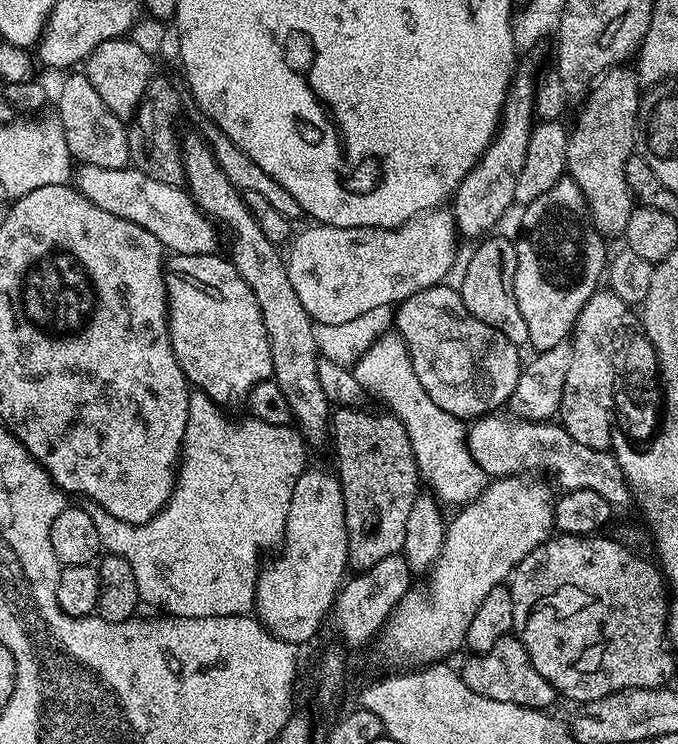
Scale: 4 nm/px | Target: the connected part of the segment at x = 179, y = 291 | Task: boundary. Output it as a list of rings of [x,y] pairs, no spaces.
[[[175,254],[167,257],[164,265],[164,281],[168,287],[168,329],[170,330],[170,342],[174,346],[174,358],[178,366],[183,370],[185,378],[193,389],[205,392],[212,401],[221,406],[236,404],[247,401],[248,391],[258,382],[269,379],[272,374],[272,359],[270,358],[270,342],[266,334],[266,326],[262,322],[262,314],[258,310],[258,302],[254,302],[254,290],[242,282],[242,274],[233,266],[231,259],[220,257],[220,254],[209,254],[206,256],[195,256],[186,254],[178,256]]]

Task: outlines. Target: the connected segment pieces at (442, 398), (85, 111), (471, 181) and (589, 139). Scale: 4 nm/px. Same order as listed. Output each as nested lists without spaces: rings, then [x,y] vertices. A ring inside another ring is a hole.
[[[444,282],[436,284],[395,305],[394,328],[404,340],[414,364],[414,371],[431,401],[457,419],[471,422],[481,416],[495,413],[507,405],[514,394],[514,386],[518,386],[522,367],[521,349],[514,342],[510,342],[506,334],[494,330],[494,326],[486,326],[486,322],[474,318],[474,314],[466,310],[459,291],[455,287],[447,286]]]
[[[83,74],[68,76],[60,88],[60,101],[56,108],[60,129],[64,132],[66,146],[70,150],[73,161],[81,165],[100,166],[106,170],[118,170],[129,167],[128,130],[125,121],[115,116],[102,102],[98,90],[90,86],[90,78]]]
[[[523,72],[513,76],[512,85],[508,87],[496,137],[492,139],[488,149],[480,155],[477,164],[466,174],[466,178],[462,178],[462,182],[456,187],[450,211],[455,216],[456,231],[461,237],[480,238],[491,233],[500,216],[505,214],[506,208],[516,199],[514,186],[518,186],[518,173],[522,170],[522,162],[526,162],[526,146],[530,146],[538,85],[535,79],[532,81],[530,73]]]
[[[621,66],[610,68],[603,76],[593,83],[586,99],[584,109],[576,120],[576,129],[571,129],[568,138],[568,166],[567,175],[582,190],[588,203],[588,214],[596,225],[600,235],[605,238],[623,237],[626,222],[630,222],[630,214],[634,207],[632,191],[626,182],[626,162],[634,154],[638,144],[638,125],[640,124],[640,102],[642,99],[642,85],[640,77],[631,67]]]

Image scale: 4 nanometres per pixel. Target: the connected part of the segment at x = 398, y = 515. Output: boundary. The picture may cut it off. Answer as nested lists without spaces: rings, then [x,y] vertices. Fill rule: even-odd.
[[[336,408],[330,416],[330,436],[336,447],[334,468],[344,499],[348,563],[353,569],[365,570],[403,549],[406,518],[410,518],[422,479],[402,422],[388,410],[360,411],[364,410]]]

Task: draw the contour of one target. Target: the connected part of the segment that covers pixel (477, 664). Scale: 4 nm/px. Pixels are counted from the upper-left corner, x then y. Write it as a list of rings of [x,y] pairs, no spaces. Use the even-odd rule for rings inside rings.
[[[509,634],[494,642],[490,650],[479,654],[469,655],[469,660],[462,667],[462,675],[466,686],[474,690],[474,694],[482,694],[486,698],[494,698],[494,702],[514,702],[524,708],[551,709],[551,704],[558,700],[558,693],[538,670],[534,670],[534,662],[530,662],[530,654],[517,640],[515,635]]]

